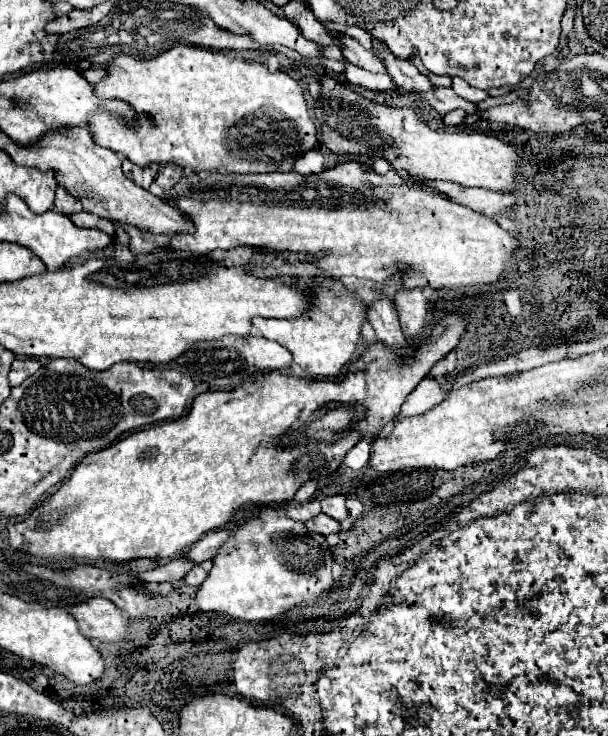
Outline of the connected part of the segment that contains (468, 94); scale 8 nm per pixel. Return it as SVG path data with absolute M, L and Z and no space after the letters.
M453 78L453 90L455 90L461 98L465 98L465 100L469 100L469 102L473 102L473 104L483 102L483 100L489 96L487 92L483 92L483 90L479 90L479 88L469 86L463 78Z

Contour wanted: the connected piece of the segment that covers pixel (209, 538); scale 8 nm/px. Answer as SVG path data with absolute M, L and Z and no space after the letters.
M223 528L219 532L209 532L207 536L203 536L197 544L193 544L193 548L185 554L185 558L201 564L203 560L211 560L213 556L217 556L217 550L231 538L233 530Z

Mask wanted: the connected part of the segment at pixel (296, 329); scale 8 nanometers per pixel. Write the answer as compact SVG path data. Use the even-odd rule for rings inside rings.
M331 280L315 282L313 288L317 294L317 302L309 314L293 320L255 318L253 324L265 338L285 346L293 354L293 360L305 372L309 372L309 376L329 378L329 376L337 376L339 370L351 360L351 354L357 350L361 338L361 326L367 320L367 306L365 304L361 306L361 300L351 298L341 288L341 284L335 284L333 290Z

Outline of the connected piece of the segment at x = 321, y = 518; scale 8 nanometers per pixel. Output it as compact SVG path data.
M319 514L319 516L311 518L311 520L307 520L305 526L307 526L307 530L319 532L323 536L331 536L331 534L341 532L341 524L337 520L333 520L333 518L327 518L327 514Z

